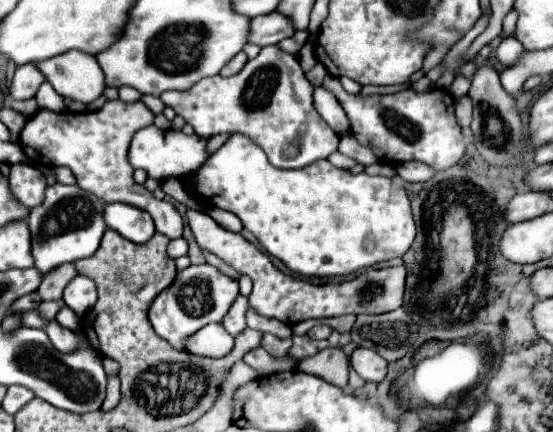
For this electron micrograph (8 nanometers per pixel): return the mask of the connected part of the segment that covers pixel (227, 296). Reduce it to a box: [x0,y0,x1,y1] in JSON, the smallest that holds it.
[149,264,239,350]

